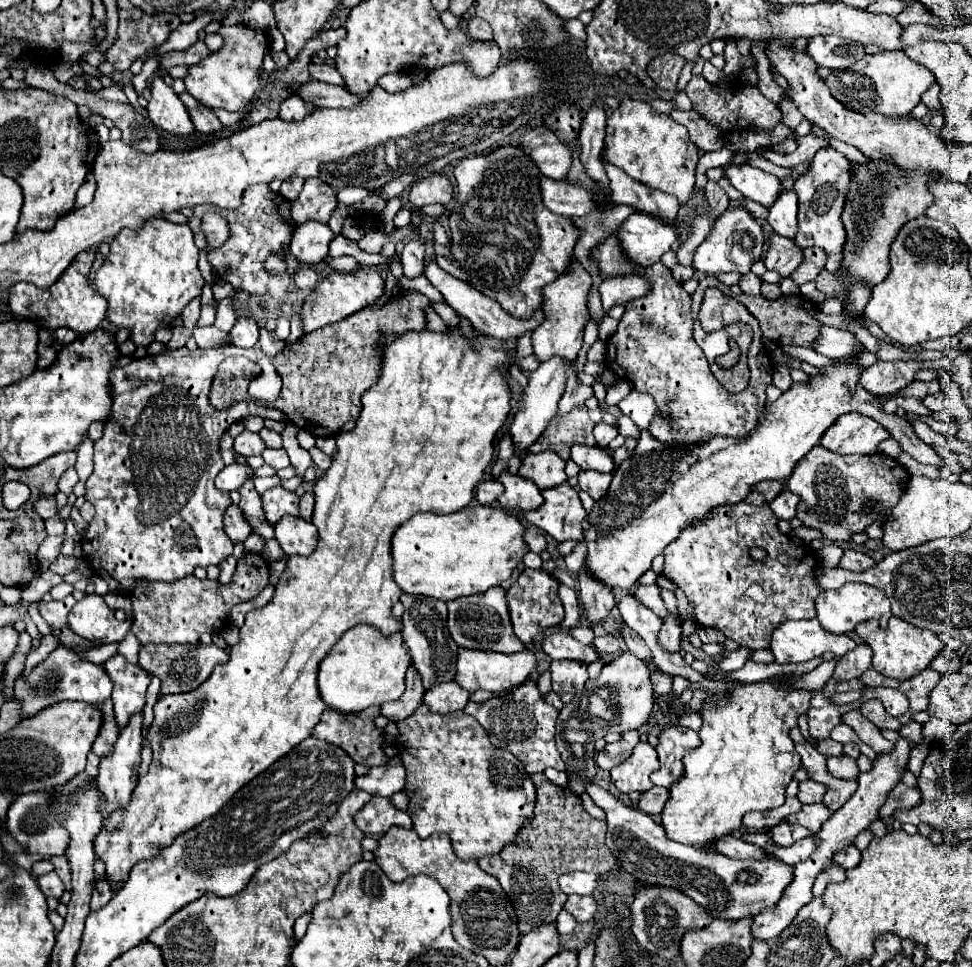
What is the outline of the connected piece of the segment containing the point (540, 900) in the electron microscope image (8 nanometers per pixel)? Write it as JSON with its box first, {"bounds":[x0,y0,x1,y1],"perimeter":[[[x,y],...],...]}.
{"bounds":[478,773,616,935],"perimeter":[[[534,773],[530,779],[536,787],[536,807],[532,819],[522,825],[514,843],[506,845],[492,857],[478,859],[478,865],[486,873],[494,875],[502,889],[512,897],[522,935],[534,929],[534,925],[556,921],[562,905],[566,903],[566,895],[558,887],[558,877],[562,873],[586,871],[604,875],[616,865],[614,855],[604,843],[606,823],[588,815],[578,795],[574,795],[568,787],[554,785],[544,773]]]}

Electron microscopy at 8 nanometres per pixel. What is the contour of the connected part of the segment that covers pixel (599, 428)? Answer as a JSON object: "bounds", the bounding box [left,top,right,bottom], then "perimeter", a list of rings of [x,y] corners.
{"bounds":[594,423,618,449],"perimeter":[[[598,423],[594,427],[594,439],[596,439],[596,445],[602,447],[602,449],[608,449],[608,443],[618,435],[618,429],[614,425],[608,425],[608,423]]]}

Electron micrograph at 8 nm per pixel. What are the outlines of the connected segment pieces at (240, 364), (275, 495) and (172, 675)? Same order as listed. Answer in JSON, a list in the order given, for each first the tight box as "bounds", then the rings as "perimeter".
[{"bounds":[210,357,260,409],"perimeter":[[[228,357],[220,363],[210,387],[214,409],[226,409],[238,401],[248,401],[248,381],[260,375],[260,367],[244,357]]]},{"bounds":[262,487,298,525],"perimeter":[[[272,487],[262,494],[262,505],[268,512],[268,521],[274,525],[282,515],[298,515],[298,495],[282,487]]]},{"bounds":[140,643,228,695],"perimeter":[[[186,643],[186,645],[142,645],[140,649],[140,665],[160,677],[162,681],[162,693],[164,695],[172,695],[172,693],[188,693],[192,689],[196,689],[198,685],[202,685],[212,669],[220,663],[226,663],[228,661],[228,651],[210,643],[210,645],[204,645],[204,643]]]}]

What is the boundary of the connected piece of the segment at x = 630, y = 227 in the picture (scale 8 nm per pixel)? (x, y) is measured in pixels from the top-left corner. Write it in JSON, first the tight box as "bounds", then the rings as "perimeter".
{"bounds":[618,213,676,267],"perimeter":[[[632,213],[620,227],[618,239],[624,255],[640,265],[650,267],[660,261],[660,257],[670,249],[676,241],[676,225],[662,225],[662,221],[654,221],[654,217],[642,217]]]}

